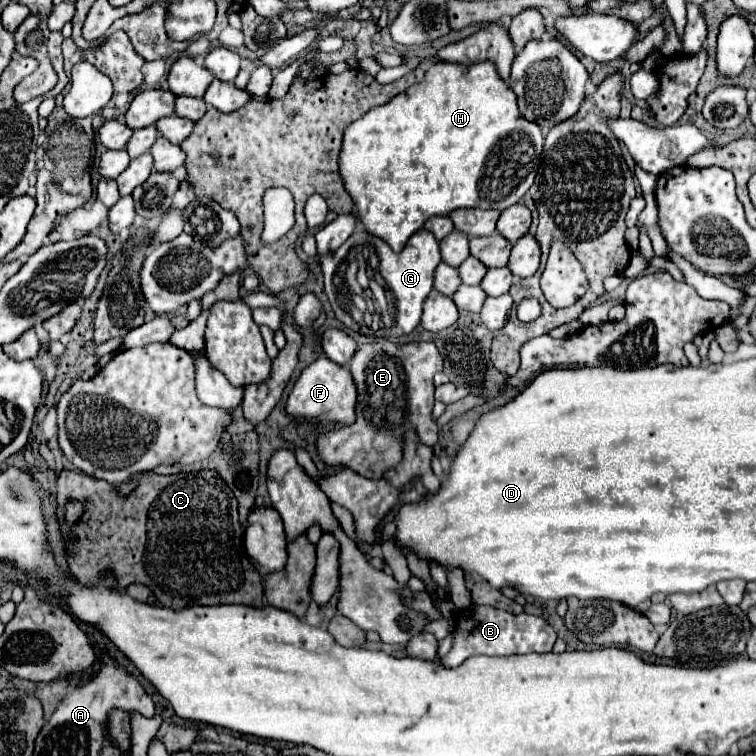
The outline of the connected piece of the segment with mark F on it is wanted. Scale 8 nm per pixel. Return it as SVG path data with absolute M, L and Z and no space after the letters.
M318 357L312 365L308 365L300 377L296 379L288 401L286 401L286 413L292 419L318 419L320 423L340 423L340 425L352 425L356 421L354 415L356 405L356 385L346 367L340 367L332 363L328 357Z

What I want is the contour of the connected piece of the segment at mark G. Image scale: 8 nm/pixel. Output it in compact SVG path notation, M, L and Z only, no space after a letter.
M420 229L418 233L414 233L414 235L410 237L410 241L406 243L406 247L404 247L402 253L394 253L394 251L388 247L388 243L384 243L382 239L378 239L378 237L374 237L374 235L366 233L366 231L356 231L338 251L326 255L326 257L322 259L326 295L328 295L328 301L330 301L332 309L334 309L334 313L336 313L336 319L338 319L340 323L344 323L344 325L354 325L354 319L342 315L342 313L346 313L346 311L342 311L340 305L338 305L338 299L336 299L338 293L336 293L334 283L332 283L332 277L334 277L334 273L336 273L338 265L340 265L342 261L346 261L348 251L354 249L354 247L358 247L358 245L372 245L372 247L376 249L376 255L378 255L378 259L380 259L380 275L384 277L388 289L390 289L392 295L396 297L397 316L396 325L392 327L392 335L408 335L408 333L412 333L414 327L420 323L422 305L424 305L424 299L428 297L428 293L432 291L434 269L436 269L438 263L440 263L440 249L438 249L436 237L434 237L430 231Z

